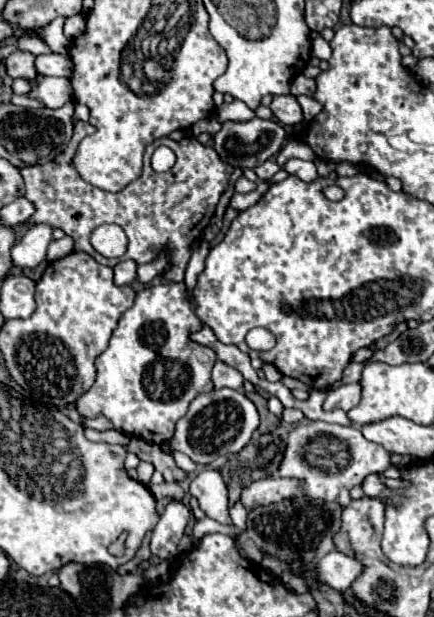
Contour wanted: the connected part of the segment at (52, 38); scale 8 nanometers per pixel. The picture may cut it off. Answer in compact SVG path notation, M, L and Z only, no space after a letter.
M55 18L49 26L37 30L45 38L45 42L51 46L51 50L59 52L59 54L67 54L67 50L69 50L69 40L63 34L63 22L65 22L65 18Z

